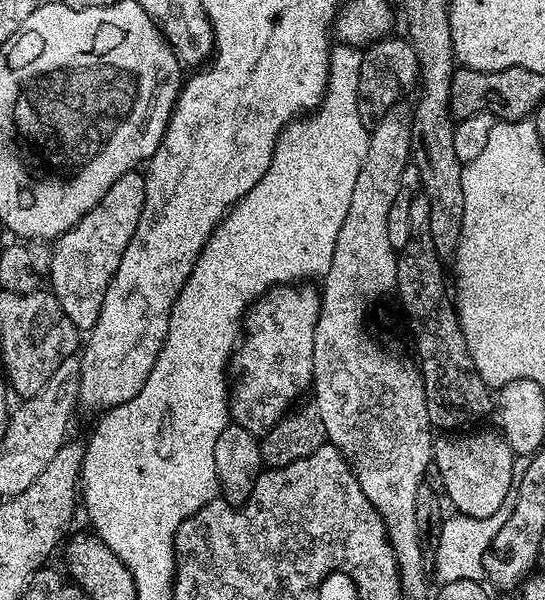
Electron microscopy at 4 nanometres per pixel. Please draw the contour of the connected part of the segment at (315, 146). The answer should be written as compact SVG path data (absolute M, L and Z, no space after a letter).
M342 43L332 44L329 55L329 79L323 101L318 109L302 119L296 119L284 129L277 139L273 159L269 163L269 171L261 175L261 183L249 191L240 201L234 205L231 212L223 218L220 225L215 228L213 235L205 243L185 287L177 295L175 306L169 319L169 331L165 335L165 343L157 355L157 363L153 363L153 371L149 371L149 379L145 379L145 387L129 399L129 403L114 405L106 410L103 417L95 425L91 438L86 438L85 459L83 460L83 472L81 474L81 501L87 504L87 513L95 524L94 532L98 540L108 545L120 561L127 566L131 577L151 577L151 581L159 581L159 577L167 577L167 569L175 569L175 533L181 527L185 519L189 519L201 507L205 507L211 501L220 496L219 476L217 475L217 463L213 463L213 446L217 443L217 435L225 431L229 423L229 362L232 353L237 348L237 342L241 337L241 322L247 315L254 301L259 300L263 294L274 289L277 285L289 285L303 283L308 279L322 278L333 259L333 247L337 247L337 235L341 232L341 223L345 223L345 214L349 211L349 199L353 199L353 187L357 184L357 175L361 171L361 163L365 159L368 126L363 126L363 117L359 114L361 102L359 99L359 72L361 71L361 59L363 53L358 48Z

